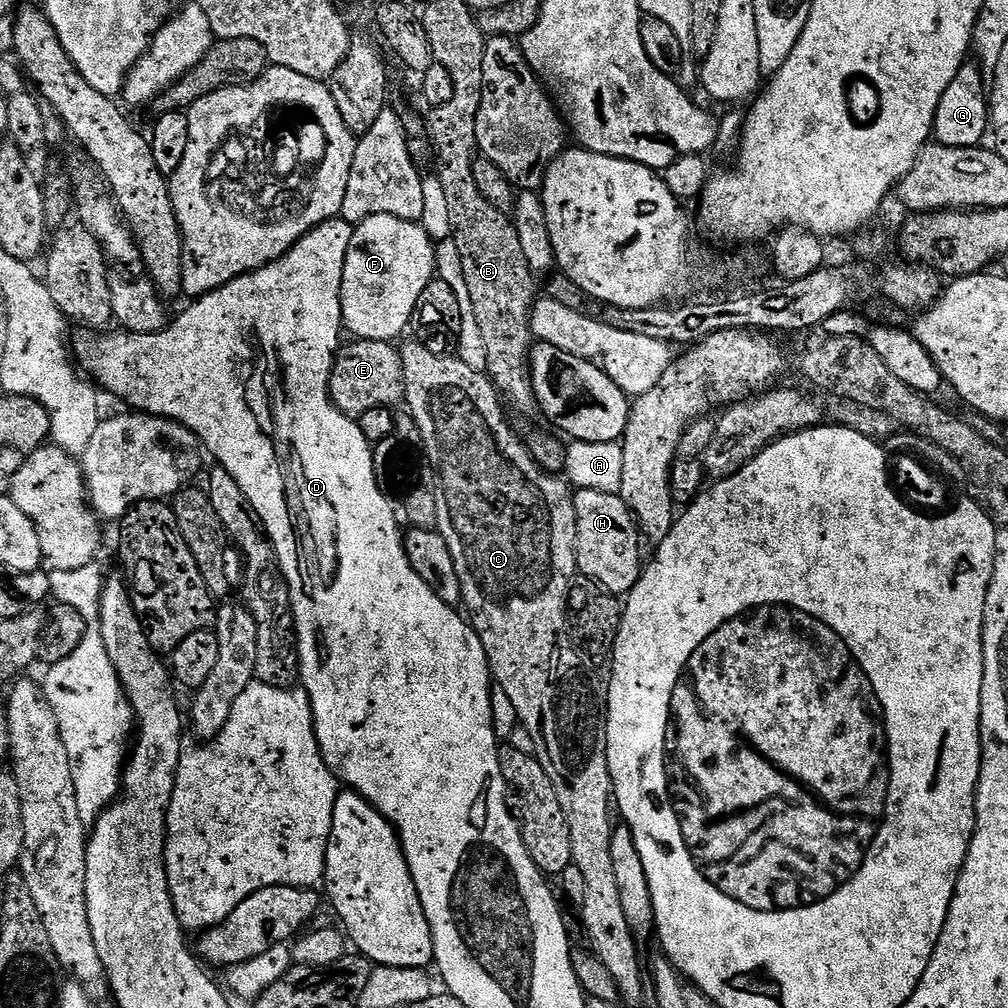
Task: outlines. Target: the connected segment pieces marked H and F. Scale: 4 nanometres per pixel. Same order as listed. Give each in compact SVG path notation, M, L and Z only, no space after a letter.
M579 489L573 495L576 507L576 567L592 580L597 580L603 591L613 594L627 594L640 580L642 563L640 564L640 540L642 533L636 524L636 518L626 506L626 502L615 492L599 492L598 490Z
M374 214L368 216L363 222L355 225L352 229L352 237L350 238L350 246L346 254L346 262L342 270L342 314L344 315L344 328L347 331L352 331L351 334L357 340L387 340L389 342L395 341L395 336L403 337L405 335L404 327L407 324L413 323L416 315L416 307L418 306L418 298L422 298L422 290L426 290L426 286L436 276L436 244L431 240L426 230L421 228L420 224L414 220L403 220L402 218L394 218L390 214Z

